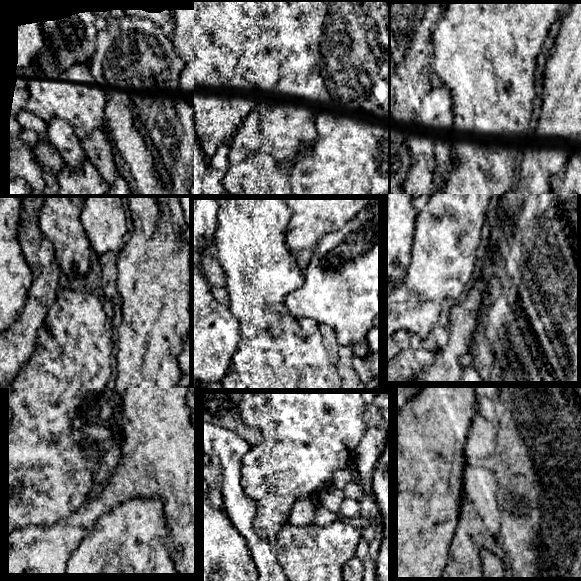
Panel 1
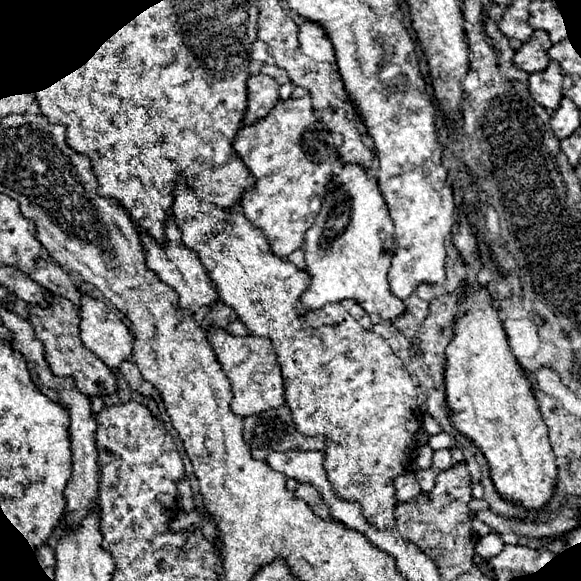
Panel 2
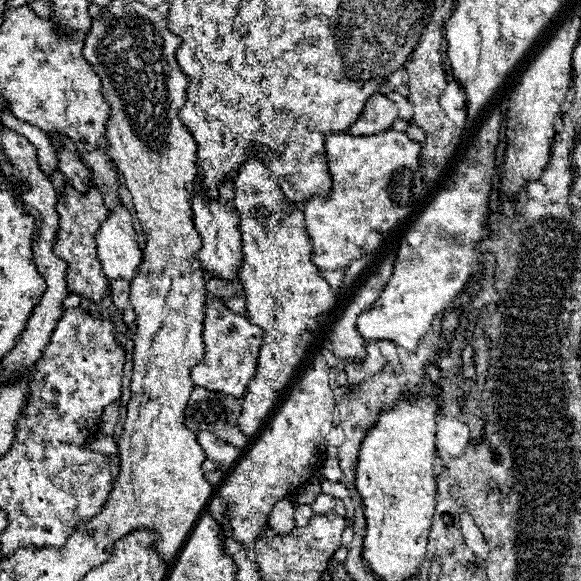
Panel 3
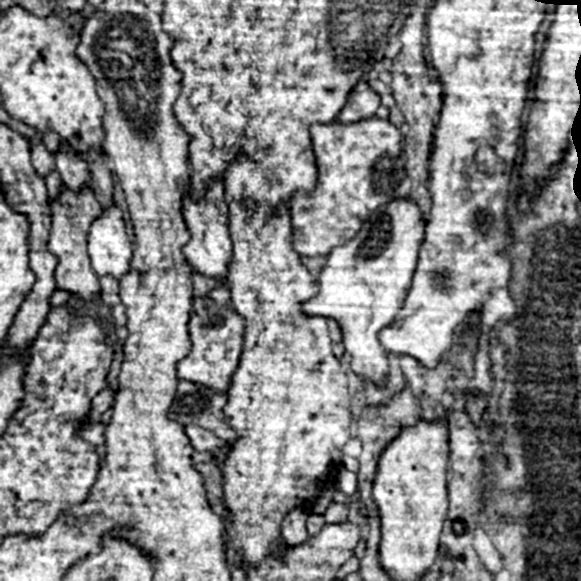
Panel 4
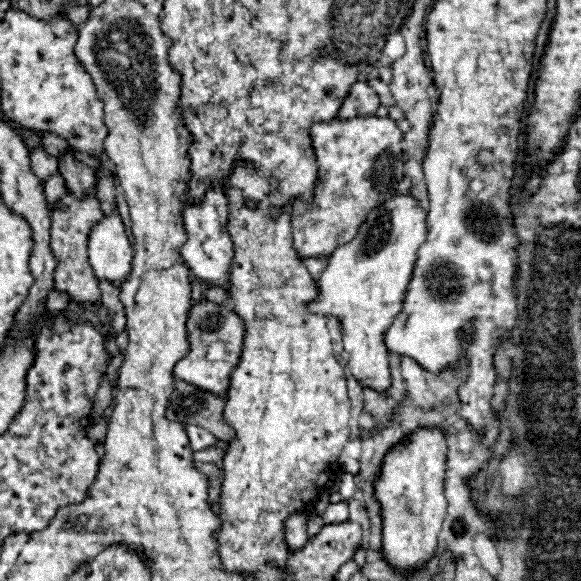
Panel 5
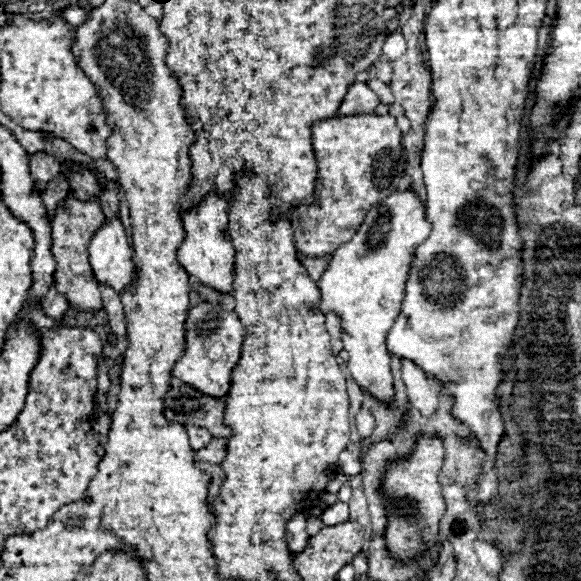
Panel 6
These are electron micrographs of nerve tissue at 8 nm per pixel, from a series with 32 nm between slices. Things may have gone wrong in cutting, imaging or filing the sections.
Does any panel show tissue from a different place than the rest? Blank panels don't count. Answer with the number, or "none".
none

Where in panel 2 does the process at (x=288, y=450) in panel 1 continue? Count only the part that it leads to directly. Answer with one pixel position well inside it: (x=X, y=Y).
(x=344, y=383)

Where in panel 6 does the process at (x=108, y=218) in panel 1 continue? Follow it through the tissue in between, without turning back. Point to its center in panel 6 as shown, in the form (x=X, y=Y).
(x=111, y=256)

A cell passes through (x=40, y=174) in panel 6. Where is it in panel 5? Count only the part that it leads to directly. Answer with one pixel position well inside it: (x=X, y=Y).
(x=43, y=167)

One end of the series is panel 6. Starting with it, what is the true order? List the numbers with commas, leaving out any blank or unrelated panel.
6, 5, 4, 3, 2, 1

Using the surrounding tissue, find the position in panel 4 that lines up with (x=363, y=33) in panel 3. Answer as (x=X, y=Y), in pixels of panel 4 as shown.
(x=350, y=25)

